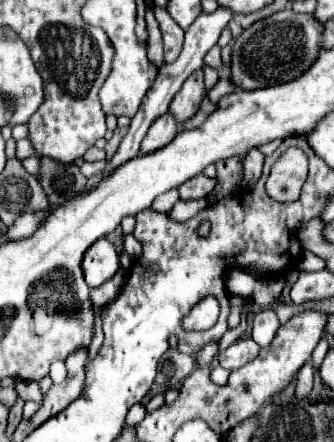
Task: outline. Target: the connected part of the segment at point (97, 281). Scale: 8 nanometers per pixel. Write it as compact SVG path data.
M98 238L86 250L86 254L82 258L82 272L84 272L86 284L90 288L100 286L108 278L112 278L118 268L120 268L118 252L116 252L114 244L110 240L106 240L106 238Z

